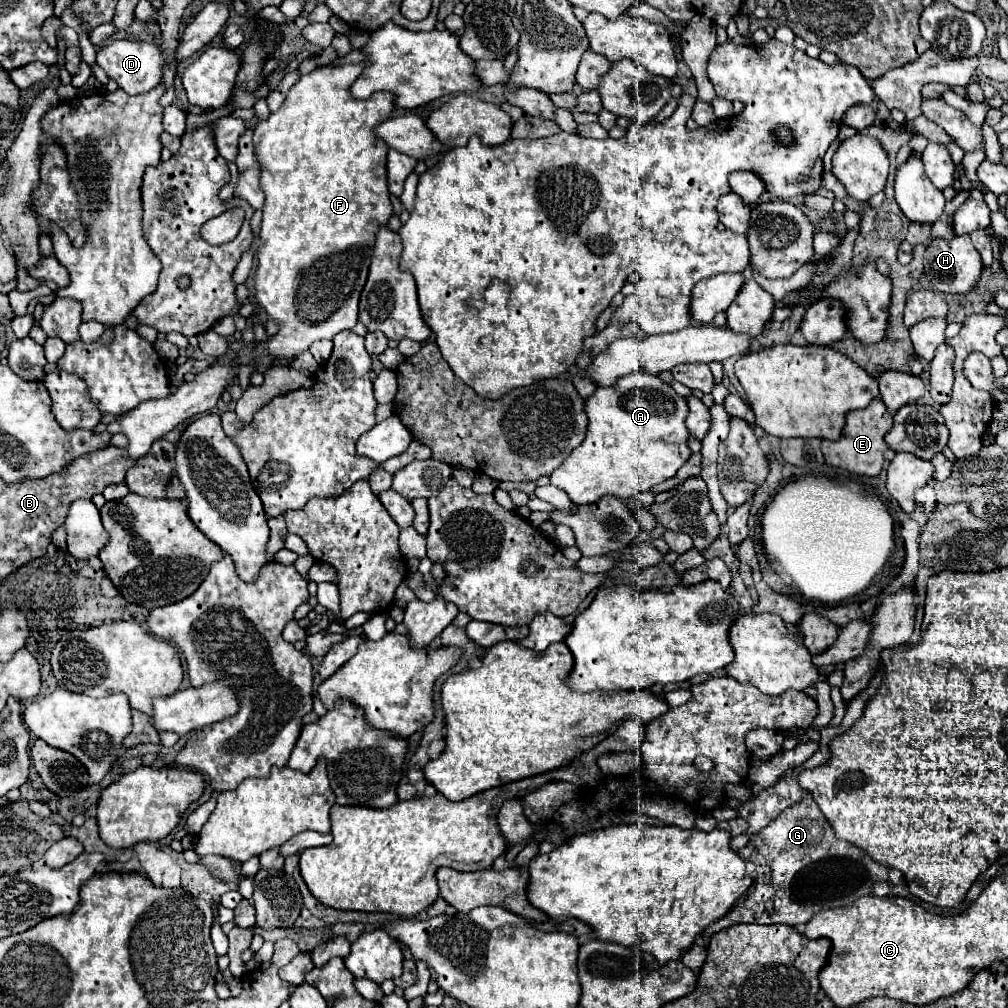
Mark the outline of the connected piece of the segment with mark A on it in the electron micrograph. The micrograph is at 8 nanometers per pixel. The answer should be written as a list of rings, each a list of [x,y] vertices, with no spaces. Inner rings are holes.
[[[635,371],[611,387],[597,387],[585,401],[585,413],[589,417],[585,441],[549,475],[551,485],[567,491],[577,505],[591,505],[607,495],[631,499],[675,477],[691,455],[685,427],[687,397],[677,395],[669,383],[655,375]]]

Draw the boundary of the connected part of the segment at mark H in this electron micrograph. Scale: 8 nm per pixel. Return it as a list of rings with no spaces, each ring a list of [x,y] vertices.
[[[961,235],[953,239],[929,239],[925,249],[925,277],[931,281],[935,291],[965,295],[979,281],[981,269],[983,269],[981,255],[973,247],[969,235]]]

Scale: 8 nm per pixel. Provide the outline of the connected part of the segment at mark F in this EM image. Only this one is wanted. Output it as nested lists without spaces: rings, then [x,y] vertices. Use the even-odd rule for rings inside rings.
[[[353,63],[353,65],[327,65],[319,67],[307,75],[303,75],[287,93],[283,105],[279,111],[271,113],[267,121],[257,123],[253,143],[255,143],[255,155],[261,163],[261,189],[265,191],[265,207],[263,207],[263,223],[261,223],[261,233],[259,233],[259,251],[257,251],[257,271],[255,271],[255,301],[261,309],[267,311],[269,317],[273,317],[281,329],[275,337],[269,339],[269,351],[277,357],[293,359],[299,353],[307,351],[309,345],[317,339],[333,339],[339,331],[351,329],[357,323],[357,305],[359,305],[359,295],[361,289],[367,281],[369,273],[369,261],[373,255],[375,247],[375,235],[379,231],[379,225],[387,225],[389,217],[393,215],[391,201],[389,201],[389,189],[387,189],[387,175],[385,175],[385,161],[387,161],[387,151],[389,147],[375,135],[375,127],[387,119],[393,117],[395,113],[395,99],[387,93],[371,95],[367,101],[353,99],[349,93],[351,83],[363,73],[363,63]]]

